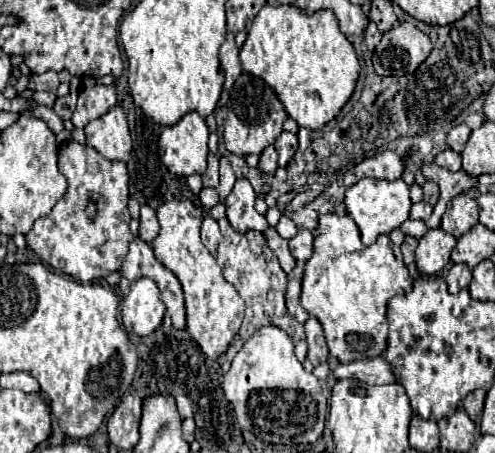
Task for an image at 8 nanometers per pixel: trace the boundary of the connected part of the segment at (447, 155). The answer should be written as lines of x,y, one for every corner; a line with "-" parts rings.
443,150
441,154
437,154
437,158
435,158
435,164
437,166
443,166
443,168
447,168
447,170
451,170
451,172
457,172
457,170
461,170
461,156
455,152
455,150

